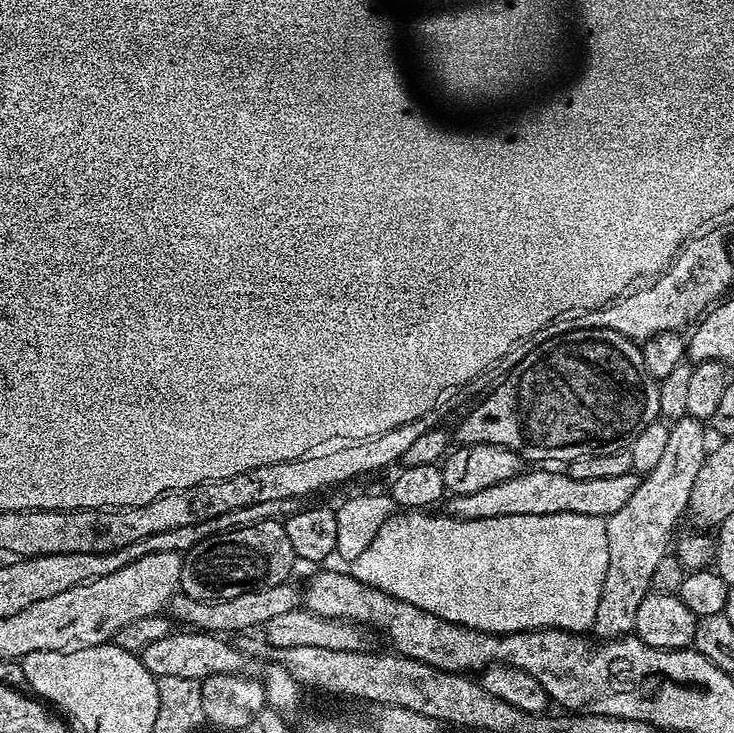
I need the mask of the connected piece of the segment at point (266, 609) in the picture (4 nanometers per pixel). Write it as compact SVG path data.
M285 582L278 586L266 586L246 594L238 594L238 598L229 600L195 600L183 594L177 594L168 601L167 615L177 625L197 632L211 632L213 634L251 633L253 630L263 629L270 618L278 614L290 614L290 610L301 607L302 592L295 588L292 582Z

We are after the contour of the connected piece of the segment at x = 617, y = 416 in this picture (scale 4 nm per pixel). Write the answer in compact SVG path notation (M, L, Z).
M601 328L561 335L534 348L480 401L481 404L471 405L473 408L465 414L456 432L454 428L455 443L500 446L518 454L524 462L570 461L583 456L623 452L646 426L657 423L660 416L658 384L649 377L641 345L614 330Z

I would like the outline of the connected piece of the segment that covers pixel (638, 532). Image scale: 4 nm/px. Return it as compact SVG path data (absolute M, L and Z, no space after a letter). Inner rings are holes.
M691 418L675 421L669 427L670 438L666 442L666 451L662 453L662 459L658 461L658 466L654 466L654 470L650 470L641 479L634 494L630 494L626 506L622 506L622 510L618 510L618 514L610 514L605 519L610 562L606 566L606 578L602 582L601 598L598 599L598 614L594 614L594 622L591 627L591 631L597 632L595 635L601 641L618 640L622 636L635 633L638 606L642 606L642 598L646 598L652 591L652 579L658 562L662 562L662 558L669 555L670 549L673 547L674 535L672 536L672 531L675 530L680 516L682 520L688 509L690 490L694 490L698 470L702 470L702 462L706 455L704 428L705 425L701 421Z

